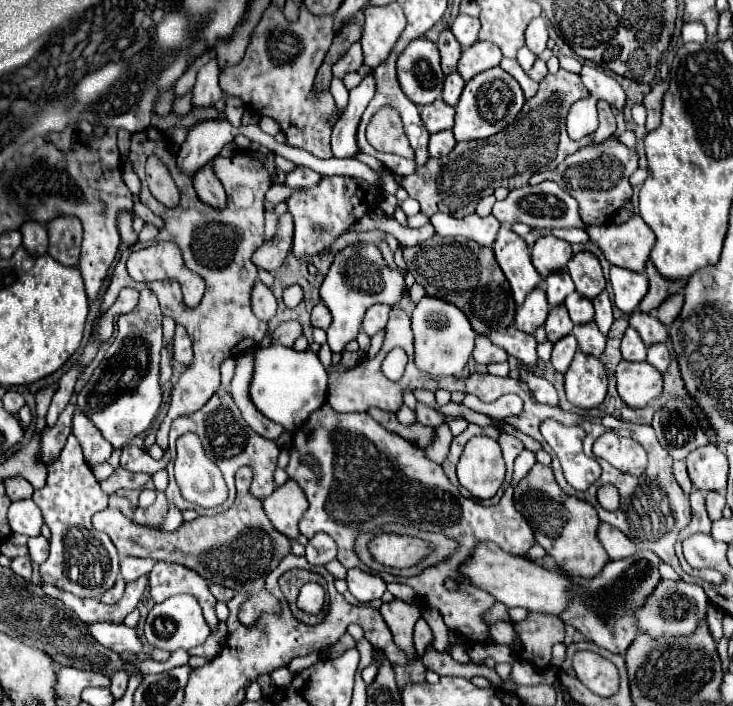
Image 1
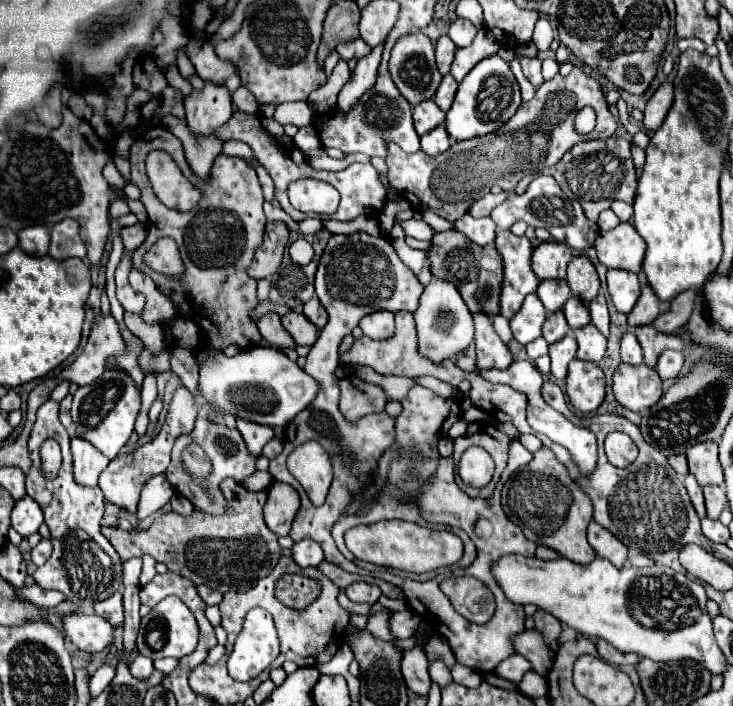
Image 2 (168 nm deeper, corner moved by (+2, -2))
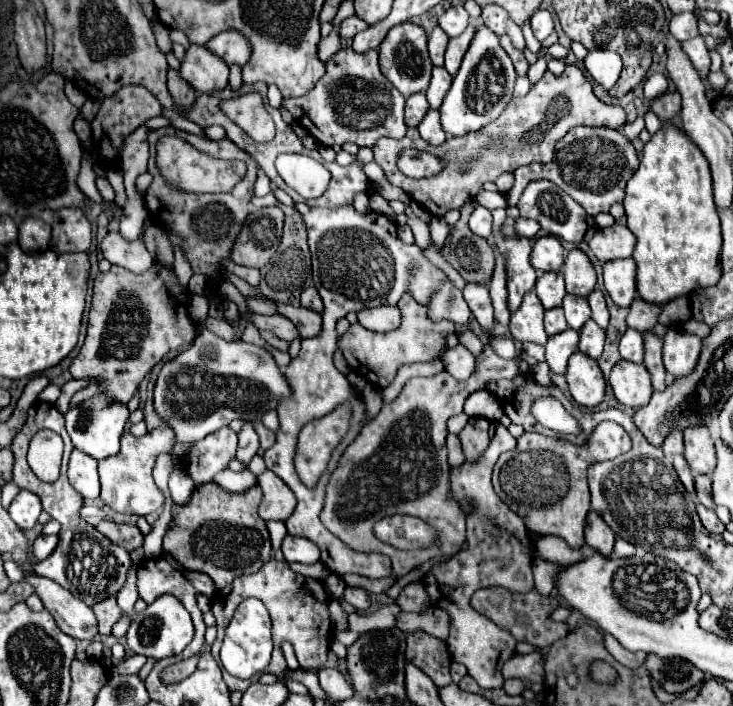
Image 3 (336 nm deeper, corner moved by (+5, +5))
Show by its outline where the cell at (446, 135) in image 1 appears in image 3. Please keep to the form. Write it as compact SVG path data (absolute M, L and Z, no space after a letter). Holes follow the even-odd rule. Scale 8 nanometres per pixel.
M434 109L426 113L422 123L418 125L418 131L420 131L420 137L430 145L442 145L446 141L446 133L440 125L440 113Z

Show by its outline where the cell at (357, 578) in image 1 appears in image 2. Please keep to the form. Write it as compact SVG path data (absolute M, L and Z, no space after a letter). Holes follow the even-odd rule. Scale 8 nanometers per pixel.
M357 582L357 584L351 584L347 590L345 590L347 598L351 602L365 602L365 604L375 604L377 598L381 596L381 590L377 590L377 586L373 584L365 584L365 582Z

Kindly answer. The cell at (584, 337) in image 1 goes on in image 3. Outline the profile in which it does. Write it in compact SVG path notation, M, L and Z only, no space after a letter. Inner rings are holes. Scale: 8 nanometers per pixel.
M592 319L586 321L586 325L580 329L578 349L590 355L592 359L598 359L602 355L602 347L604 347L604 331Z

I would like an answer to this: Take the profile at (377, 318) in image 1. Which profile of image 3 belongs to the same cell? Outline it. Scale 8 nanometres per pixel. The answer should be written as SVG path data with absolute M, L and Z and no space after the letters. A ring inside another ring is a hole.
M372 307L372 309L362 309L358 313L358 321L362 327L376 331L376 333L386 333L392 331L394 327L400 325L400 311L398 307Z

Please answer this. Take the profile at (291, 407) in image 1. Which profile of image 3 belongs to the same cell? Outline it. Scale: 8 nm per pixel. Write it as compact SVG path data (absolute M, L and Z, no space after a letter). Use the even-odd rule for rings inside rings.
M188 293L190 295L190 317L194 319L194 323L198 323L198 337L194 339L194 343L182 351L176 359L164 363L158 381L156 381L156 389L154 389L154 405L158 415L162 417L162 421L166 421L174 431L176 431L176 445L172 449L172 461L174 461L174 469L168 481L170 487L170 495L174 503L186 503L194 491L194 483L192 479L184 473L182 465L178 463L182 459L182 453L186 453L186 449L190 447L192 441L204 439L206 435L218 431L220 427L228 425L234 419L242 419L242 421L258 421L266 411L278 409L278 403L286 397L290 397L290 385L286 383L286 377L282 375L282 369L278 367L276 359L272 357L270 351L266 351L264 347L258 345L250 345L244 341L224 341L218 335L214 335L212 331L206 329L206 319L208 319L208 297L206 295L196 295L196 293Z

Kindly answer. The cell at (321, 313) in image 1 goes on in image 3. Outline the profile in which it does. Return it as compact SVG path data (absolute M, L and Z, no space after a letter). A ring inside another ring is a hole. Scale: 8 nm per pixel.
M308 287L302 291L302 305L306 309L312 309L316 313L322 313L322 299L314 287Z

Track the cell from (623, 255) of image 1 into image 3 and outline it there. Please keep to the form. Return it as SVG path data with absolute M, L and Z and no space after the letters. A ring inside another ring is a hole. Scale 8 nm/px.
M614 223L612 227L598 229L588 245L592 253L596 255L596 259L606 263L612 259L624 259L620 255L632 255L636 247L636 237L626 225Z

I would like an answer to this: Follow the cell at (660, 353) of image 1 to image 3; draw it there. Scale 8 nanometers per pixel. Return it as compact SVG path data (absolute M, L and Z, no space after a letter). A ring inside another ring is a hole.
M670 327L668 333L664 335L664 367L668 373L672 373L674 377L682 377L688 375L700 355L700 347L702 341L694 335L684 333L678 327Z

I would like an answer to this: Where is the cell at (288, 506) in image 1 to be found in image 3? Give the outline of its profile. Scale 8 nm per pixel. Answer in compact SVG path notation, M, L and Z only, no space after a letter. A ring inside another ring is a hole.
M264 471L258 477L258 485L264 491L258 515L264 521L286 521L294 511L294 493L272 471Z

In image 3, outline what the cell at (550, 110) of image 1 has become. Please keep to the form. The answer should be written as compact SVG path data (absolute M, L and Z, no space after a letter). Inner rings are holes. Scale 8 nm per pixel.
M566 65L560 77L546 71L542 79L536 85L532 85L528 95L512 99L496 121L492 121L490 125L482 127L476 133L450 137L444 145L432 147L420 139L416 129L408 129L406 137L400 141L386 139L386 137L378 139L372 151L374 151L374 161L384 169L392 185L404 189L430 215L442 217L446 211L460 209L468 199L476 197L476 193L482 189L482 183L496 181L502 173L512 173L520 165L528 165L536 161L548 163L554 157L554 145L570 129L578 125L620 129L624 123L626 123L626 113L622 107L606 105L594 95L586 69L576 65ZM406 149L438 155L440 159L446 159L446 167L440 171L440 175L434 177L424 177L424 179L408 177L398 169L398 155Z

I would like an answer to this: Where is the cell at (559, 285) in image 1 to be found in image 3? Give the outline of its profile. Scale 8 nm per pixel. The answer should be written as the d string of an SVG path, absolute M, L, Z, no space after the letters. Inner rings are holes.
M558 271L558 273L542 273L536 281L536 287L534 287L538 299L542 301L544 309L552 309L552 307L558 307L562 305L562 299L566 295L566 289L564 289L564 275Z

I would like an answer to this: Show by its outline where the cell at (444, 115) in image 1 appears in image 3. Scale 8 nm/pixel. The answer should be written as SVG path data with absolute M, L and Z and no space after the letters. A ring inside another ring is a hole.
M424 93L410 95L406 99L406 125L408 127L418 127L418 123L424 119L428 109L430 109L430 105L426 103L426 95Z

